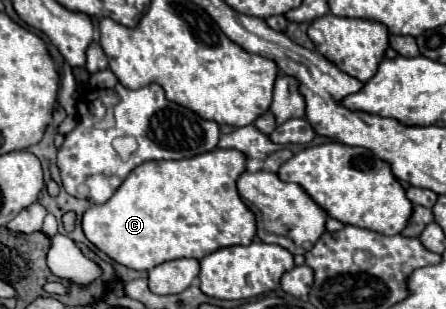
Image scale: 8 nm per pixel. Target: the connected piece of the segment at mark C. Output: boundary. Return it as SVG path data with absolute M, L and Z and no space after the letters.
M213 149L181 161L145 161L135 167L117 193L101 205L91 205L83 217L81 227L85 237L115 263L137 271L149 271L165 261L205 255L231 247L249 245L255 237L255 215L247 209L237 193L237 177L245 171L245 155L235 149Z

